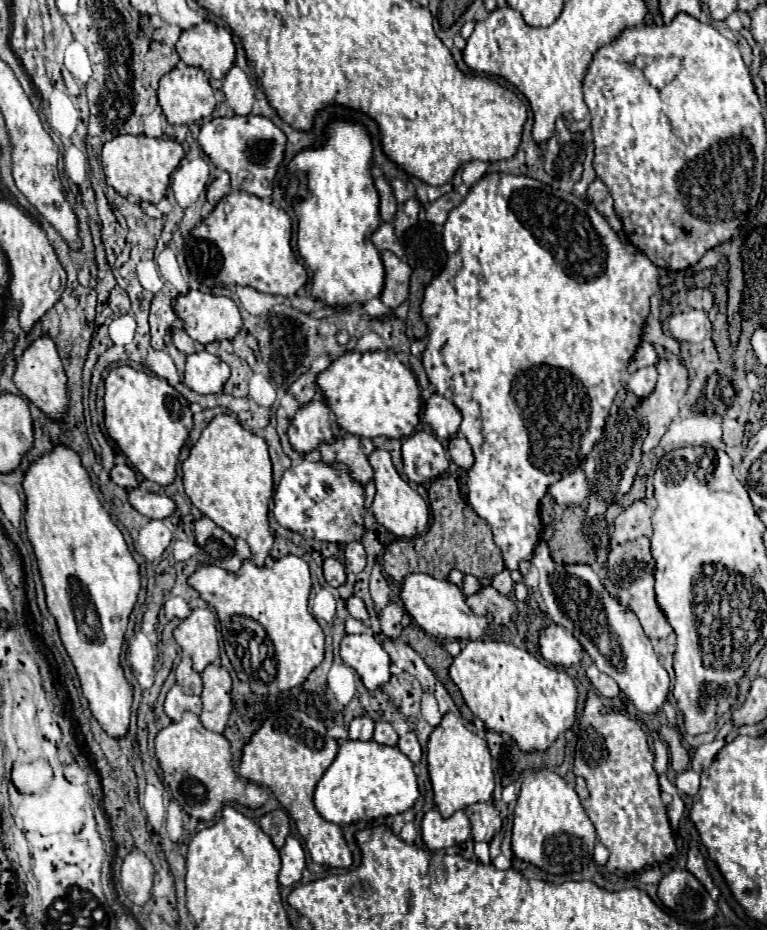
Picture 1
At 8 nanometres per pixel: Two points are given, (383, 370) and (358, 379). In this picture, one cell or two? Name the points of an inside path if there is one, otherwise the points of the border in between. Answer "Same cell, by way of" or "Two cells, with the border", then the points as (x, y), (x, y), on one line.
Same cell, by way of (369, 386)

